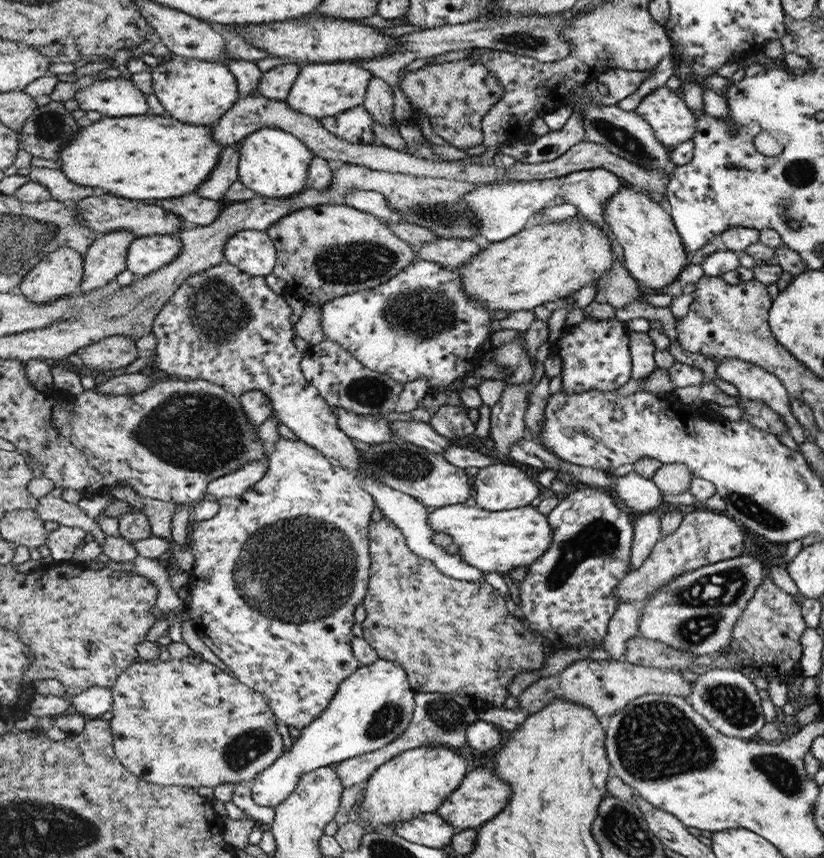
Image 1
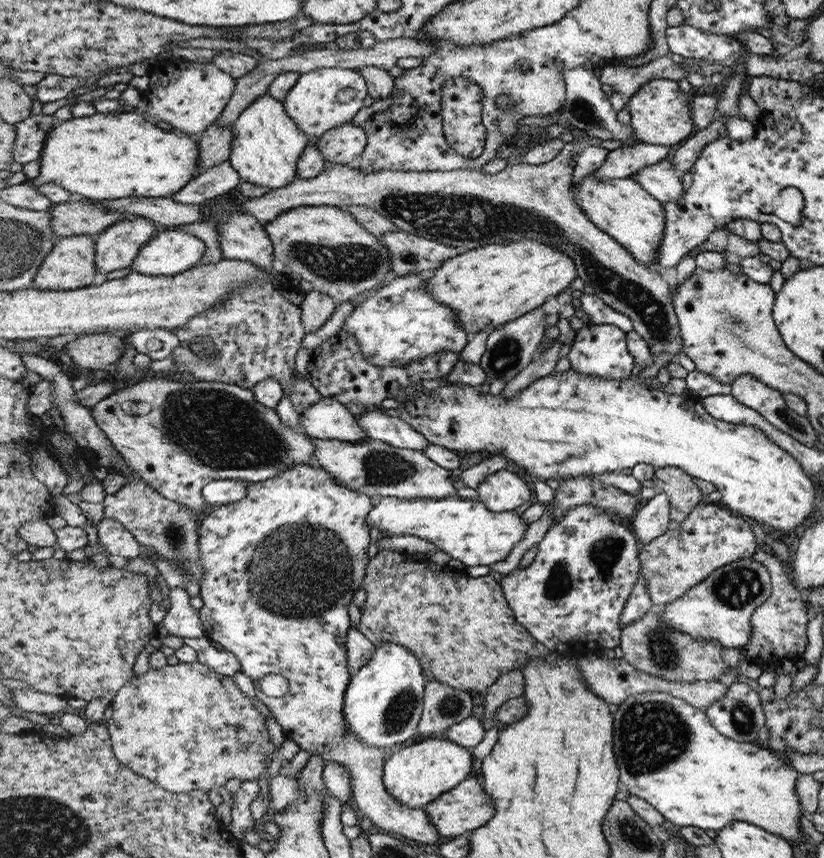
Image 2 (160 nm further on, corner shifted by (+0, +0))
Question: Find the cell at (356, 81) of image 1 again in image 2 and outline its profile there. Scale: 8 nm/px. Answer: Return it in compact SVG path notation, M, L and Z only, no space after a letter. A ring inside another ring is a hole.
M347 67L317 68L300 75L294 87L283 100L287 114L303 129L304 134L322 136L330 129L351 122L362 108L367 95L367 82L358 70Z

